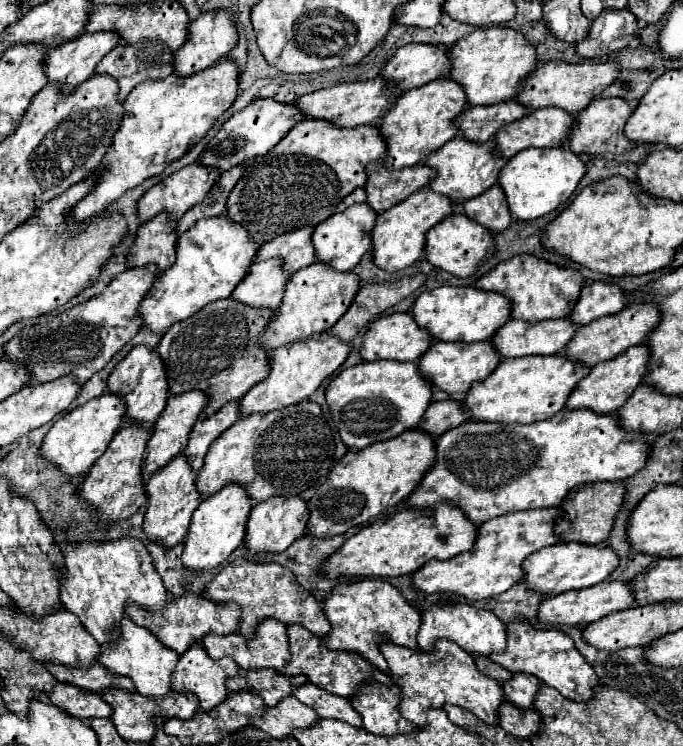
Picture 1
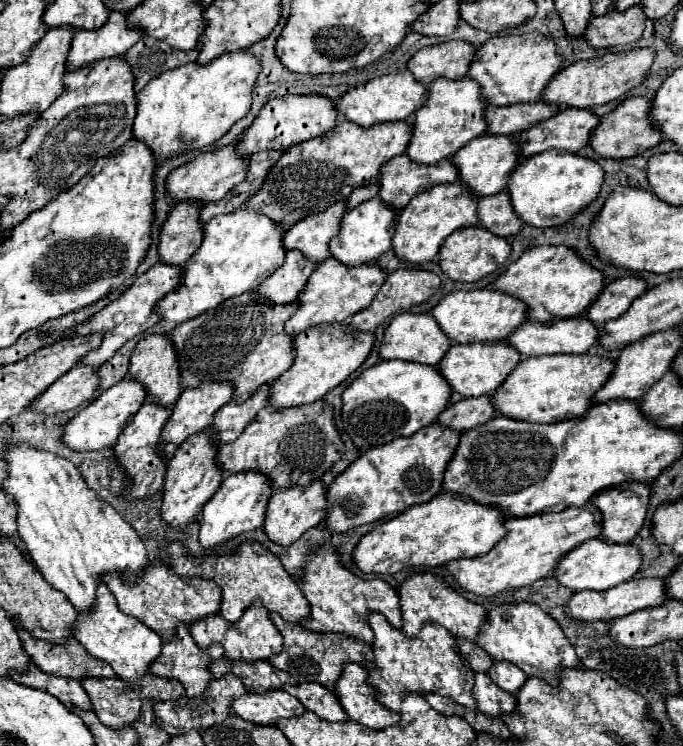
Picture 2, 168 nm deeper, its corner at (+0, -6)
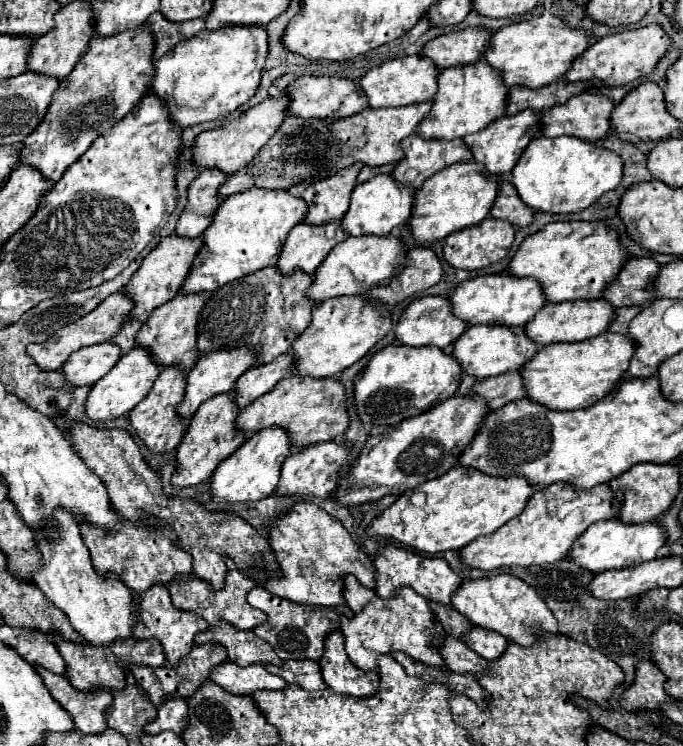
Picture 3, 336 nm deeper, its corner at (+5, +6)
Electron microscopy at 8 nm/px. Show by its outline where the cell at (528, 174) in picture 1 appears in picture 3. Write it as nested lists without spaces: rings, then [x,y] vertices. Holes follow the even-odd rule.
[[[539,136],[529,142],[513,172],[513,186],[521,200],[533,210],[551,214],[571,214],[589,208],[605,192],[615,190],[623,180],[623,160],[603,146],[583,142],[575,136],[547,138]]]

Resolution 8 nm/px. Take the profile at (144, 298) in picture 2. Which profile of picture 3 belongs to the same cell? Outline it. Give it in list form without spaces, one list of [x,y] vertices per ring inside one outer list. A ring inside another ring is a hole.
[[[173,234],[161,240],[157,248],[145,256],[145,260],[141,262],[141,268],[131,276],[129,284],[125,286],[125,294],[129,294],[129,298],[135,302],[135,308],[131,314],[133,318],[145,318],[157,306],[163,306],[165,302],[169,302],[181,290],[181,284],[189,274],[189,268],[193,266],[193,260],[201,250],[201,244],[203,244],[201,238],[183,238]]]

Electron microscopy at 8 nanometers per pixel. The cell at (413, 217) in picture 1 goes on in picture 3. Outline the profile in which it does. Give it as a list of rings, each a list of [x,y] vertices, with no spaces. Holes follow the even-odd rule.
[[[477,160],[461,162],[461,164],[455,164],[455,166],[449,166],[437,172],[429,180],[425,180],[423,188],[417,190],[415,204],[413,204],[413,216],[409,220],[413,236],[419,242],[431,244],[435,240],[447,238],[449,234],[457,230],[477,226],[481,220],[487,218],[497,198],[501,180],[503,176],[491,176],[489,180],[489,172],[485,172],[485,166],[481,166],[481,162]]]

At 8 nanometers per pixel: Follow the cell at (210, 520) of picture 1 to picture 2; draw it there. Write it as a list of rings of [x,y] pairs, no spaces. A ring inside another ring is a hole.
[[[258,472],[230,474],[228,478],[224,478],[220,488],[216,490],[216,494],[206,502],[206,506],[202,510],[200,534],[198,534],[200,546],[204,550],[212,550],[212,548],[218,548],[218,546],[226,544],[228,540],[244,534],[244,532],[262,528],[270,494],[272,494],[272,488],[266,482],[266,476],[262,476]]]

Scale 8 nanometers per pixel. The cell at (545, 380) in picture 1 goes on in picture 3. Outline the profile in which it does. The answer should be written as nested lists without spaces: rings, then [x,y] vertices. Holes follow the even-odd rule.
[[[603,332],[597,338],[589,338],[583,342],[575,344],[549,344],[543,346],[523,368],[523,380],[525,380],[525,390],[531,400],[537,400],[539,404],[553,408],[553,410],[579,410],[595,404],[597,400],[605,398],[619,382],[621,376],[629,368],[629,360],[633,356],[633,340],[623,334],[613,334],[613,332]]]

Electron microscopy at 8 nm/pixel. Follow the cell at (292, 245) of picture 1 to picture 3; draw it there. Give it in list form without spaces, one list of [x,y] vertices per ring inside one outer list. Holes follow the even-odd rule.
[[[353,164],[333,176],[311,184],[303,192],[303,200],[309,204],[307,224],[325,224],[331,220],[341,220],[349,208],[349,196],[357,184],[357,174],[363,164]]]

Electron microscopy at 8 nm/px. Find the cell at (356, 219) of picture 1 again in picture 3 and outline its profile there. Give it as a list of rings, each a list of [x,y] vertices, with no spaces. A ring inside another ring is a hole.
[[[391,174],[373,176],[367,182],[355,186],[355,190],[351,194],[349,212],[343,218],[343,228],[345,228],[345,232],[349,232],[349,236],[363,236],[363,234],[385,236],[393,228],[405,224],[411,218],[413,198],[415,198],[415,190],[393,180]]]

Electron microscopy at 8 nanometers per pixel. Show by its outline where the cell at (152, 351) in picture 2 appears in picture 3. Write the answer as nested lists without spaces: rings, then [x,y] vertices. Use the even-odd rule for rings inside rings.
[[[179,292],[173,300],[165,302],[163,306],[155,308],[143,328],[137,332],[137,342],[153,352],[153,358],[161,366],[169,366],[173,362],[179,362],[179,368],[189,372],[199,356],[197,356],[197,320],[201,314],[201,308],[205,308],[205,300],[209,300],[211,292],[199,292],[197,296],[185,296],[185,292]]]

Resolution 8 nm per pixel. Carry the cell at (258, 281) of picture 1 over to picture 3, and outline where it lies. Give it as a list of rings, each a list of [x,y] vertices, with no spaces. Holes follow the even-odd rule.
[[[333,220],[323,226],[301,222],[289,232],[277,266],[283,270],[283,274],[291,274],[295,268],[313,274],[331,248],[345,238],[347,236],[341,228],[341,220]]]

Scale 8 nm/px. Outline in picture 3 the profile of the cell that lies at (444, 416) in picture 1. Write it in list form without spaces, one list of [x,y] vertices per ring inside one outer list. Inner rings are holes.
[[[519,370],[501,374],[501,376],[491,376],[491,378],[477,382],[473,386],[473,394],[483,396],[491,410],[497,410],[497,408],[505,406],[507,402],[527,396]]]

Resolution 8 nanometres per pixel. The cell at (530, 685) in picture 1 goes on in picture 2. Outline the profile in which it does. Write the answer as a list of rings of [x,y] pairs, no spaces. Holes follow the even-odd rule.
[[[494,662],[488,676],[492,678],[494,684],[498,684],[498,688],[512,692],[512,694],[518,694],[518,690],[528,680],[528,676],[522,670],[514,668],[514,664],[502,664],[502,662]]]

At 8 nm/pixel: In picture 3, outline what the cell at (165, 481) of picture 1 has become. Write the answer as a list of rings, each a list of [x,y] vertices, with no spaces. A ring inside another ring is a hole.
[[[235,392],[217,394],[211,400],[203,402],[199,410],[193,414],[187,434],[183,436],[179,448],[177,448],[177,472],[173,474],[173,486],[185,488],[195,486],[203,480],[209,480],[219,462],[229,458],[245,440],[245,432],[241,432],[235,424],[235,418],[239,414],[239,408],[235,404]]]

